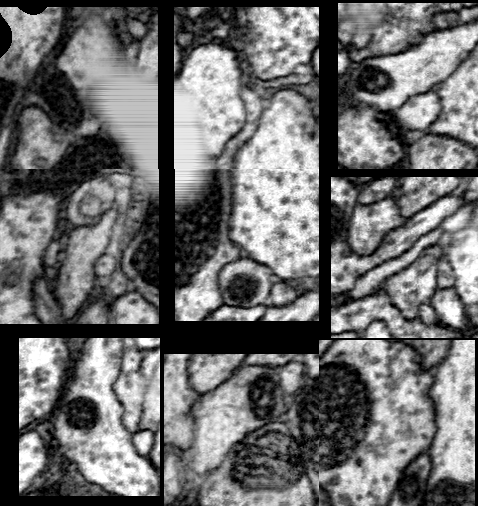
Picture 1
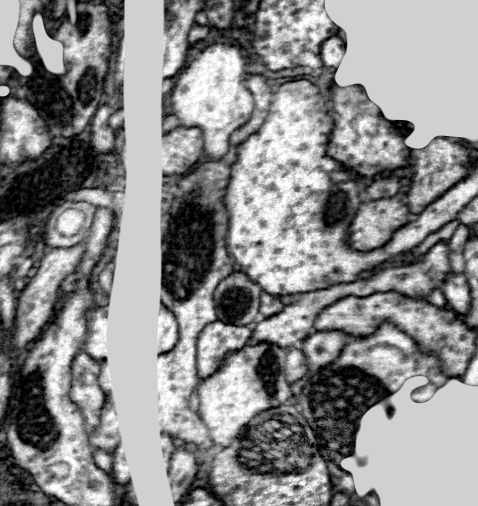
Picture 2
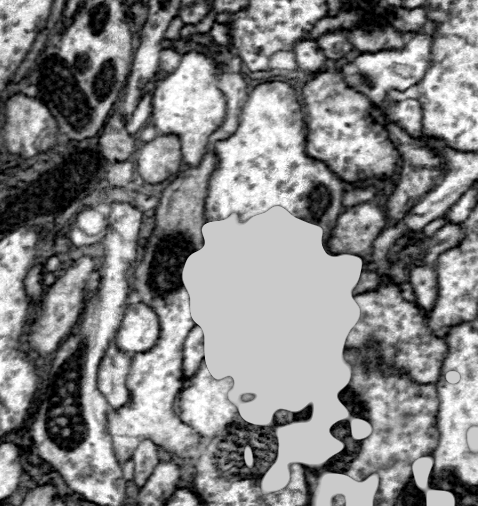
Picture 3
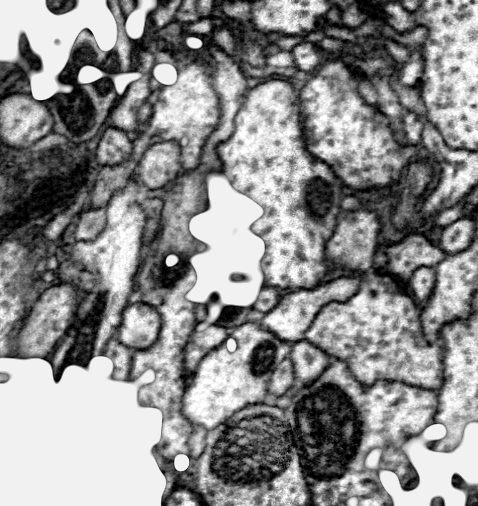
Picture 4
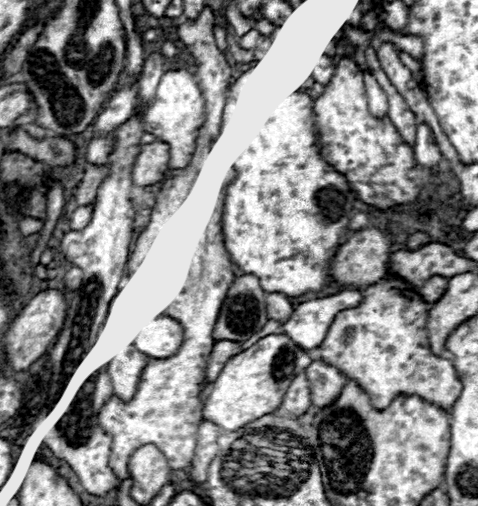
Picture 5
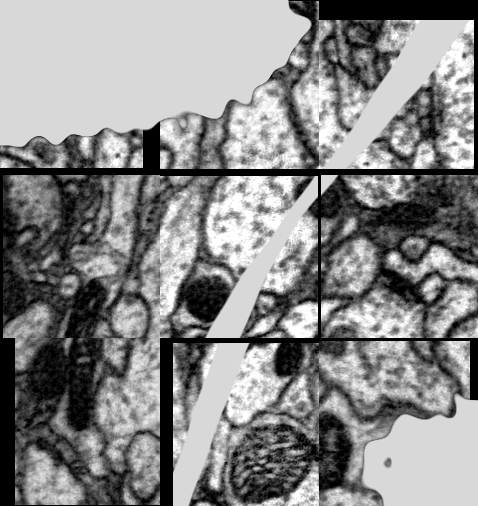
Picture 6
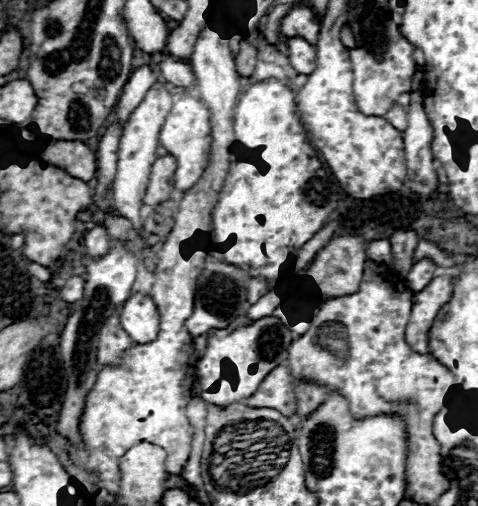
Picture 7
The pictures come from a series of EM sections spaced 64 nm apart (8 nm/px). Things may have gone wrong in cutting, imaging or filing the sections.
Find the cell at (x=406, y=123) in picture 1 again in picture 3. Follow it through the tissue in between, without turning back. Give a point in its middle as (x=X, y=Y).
(x=408, y=113)

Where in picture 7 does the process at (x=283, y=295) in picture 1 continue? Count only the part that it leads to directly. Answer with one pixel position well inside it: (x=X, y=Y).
(x=257, y=288)

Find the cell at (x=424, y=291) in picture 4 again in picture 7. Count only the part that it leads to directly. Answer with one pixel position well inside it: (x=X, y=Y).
(x=421, y=275)

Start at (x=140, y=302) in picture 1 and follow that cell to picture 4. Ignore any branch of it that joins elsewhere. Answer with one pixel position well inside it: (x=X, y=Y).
(x=141, y=323)

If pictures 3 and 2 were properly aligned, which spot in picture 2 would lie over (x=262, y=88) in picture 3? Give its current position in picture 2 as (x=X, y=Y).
(x=286, y=87)

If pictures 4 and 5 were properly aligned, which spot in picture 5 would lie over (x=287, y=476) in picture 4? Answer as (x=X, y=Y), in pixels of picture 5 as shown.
(x=307, y=490)

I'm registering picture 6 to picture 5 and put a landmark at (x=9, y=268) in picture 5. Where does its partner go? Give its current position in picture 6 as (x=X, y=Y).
(x=9, y=273)

